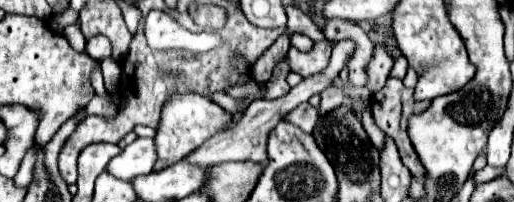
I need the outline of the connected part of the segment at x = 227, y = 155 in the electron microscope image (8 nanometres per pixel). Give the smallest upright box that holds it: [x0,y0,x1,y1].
[185,40,355,168]

